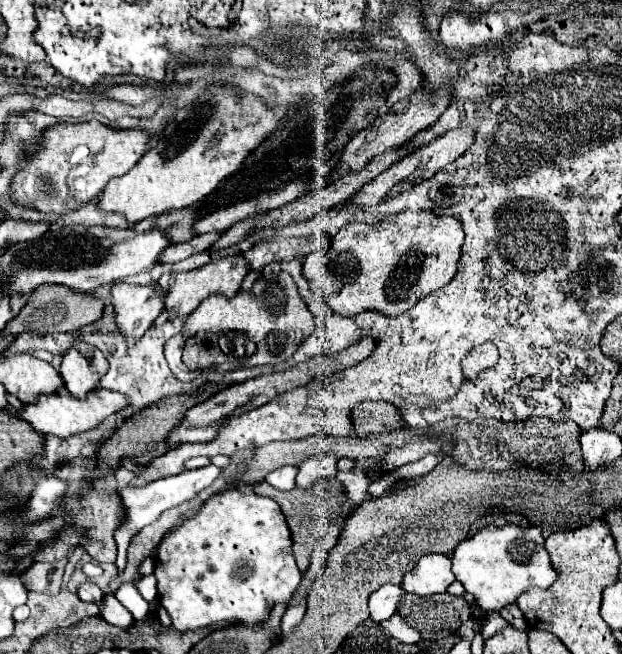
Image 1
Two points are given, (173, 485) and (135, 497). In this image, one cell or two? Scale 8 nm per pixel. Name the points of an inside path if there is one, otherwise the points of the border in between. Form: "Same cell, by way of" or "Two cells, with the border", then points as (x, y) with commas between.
Same cell, by way of (154, 488)

